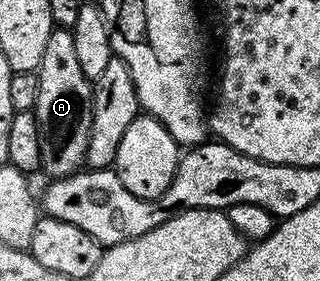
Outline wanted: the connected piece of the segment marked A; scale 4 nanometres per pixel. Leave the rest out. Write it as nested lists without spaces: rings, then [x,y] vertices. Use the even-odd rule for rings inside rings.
[[[56,27],[46,37],[46,50],[36,71],[38,77],[38,101],[36,120],[42,139],[40,171],[48,174],[49,180],[64,179],[74,175],[85,166],[84,151],[88,147],[92,124],[93,80],[82,73],[78,53],[74,49],[74,37],[67,27]]]

